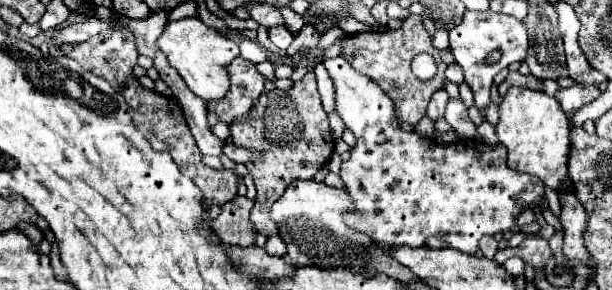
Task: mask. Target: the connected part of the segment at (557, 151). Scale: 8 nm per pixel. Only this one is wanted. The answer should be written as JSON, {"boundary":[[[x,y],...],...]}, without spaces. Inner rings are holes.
{"boundary":[[[509,88],[499,104],[499,122],[495,126],[499,142],[509,150],[507,164],[519,172],[533,174],[553,190],[567,188],[567,160],[569,160],[569,116],[561,110],[555,96],[539,90]]]}

